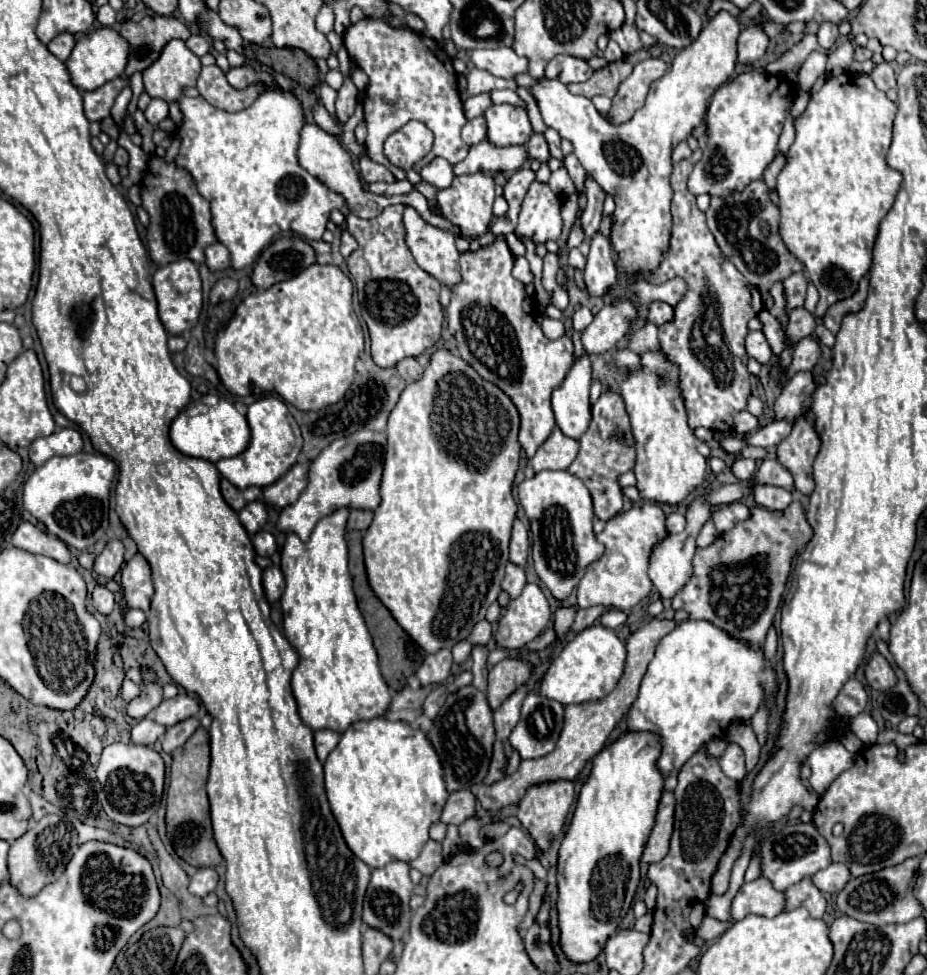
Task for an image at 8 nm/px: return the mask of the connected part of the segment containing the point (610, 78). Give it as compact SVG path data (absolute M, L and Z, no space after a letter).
M653 46L653 48L643 48L635 54L629 54L625 56L623 60L619 62L613 62L601 70L597 70L593 74L593 78L589 78L587 82L583 84L569 84L569 92L575 92L575 94L581 94L581 96L587 96L587 98L593 98L601 92L617 92L617 86L631 74L631 70L635 68L635 64L639 64L643 58L649 58L649 56L659 56L659 48Z

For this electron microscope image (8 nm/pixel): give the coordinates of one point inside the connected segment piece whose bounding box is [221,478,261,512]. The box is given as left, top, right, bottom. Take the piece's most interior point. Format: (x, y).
(236, 498)

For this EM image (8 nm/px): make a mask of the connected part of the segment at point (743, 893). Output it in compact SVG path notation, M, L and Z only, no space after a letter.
M757 878L753 882L745 882L737 896L733 898L731 916L733 920L743 920L749 914L759 914L773 918L781 914L785 908L785 894L775 890L767 878Z

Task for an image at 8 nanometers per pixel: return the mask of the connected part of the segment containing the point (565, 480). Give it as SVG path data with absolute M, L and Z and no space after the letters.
M543 470L531 480L523 480L517 488L519 502L531 522L531 558L535 574L559 602L571 596L573 588L585 576L589 564L597 562L605 546L595 540L593 504L587 486L565 470Z

